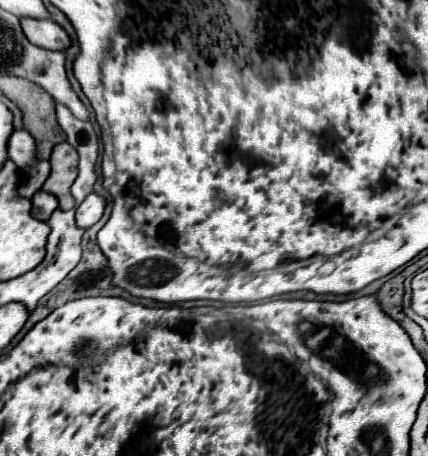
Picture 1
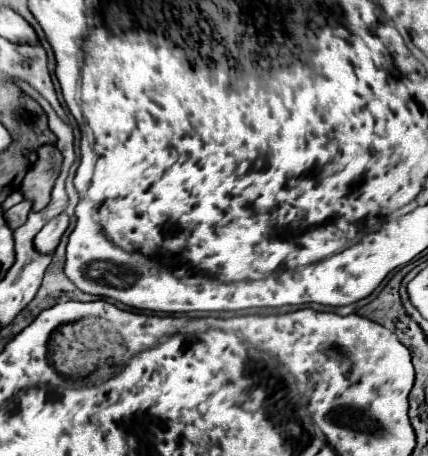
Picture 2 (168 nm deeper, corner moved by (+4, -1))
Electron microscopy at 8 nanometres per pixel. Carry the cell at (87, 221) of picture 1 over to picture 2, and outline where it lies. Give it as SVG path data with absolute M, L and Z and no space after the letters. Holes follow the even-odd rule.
M66 214L56 216L54 220L50 220L36 236L34 236L34 250L42 252L42 254L52 254L54 248L58 246L62 234L68 230L70 226L70 218Z

